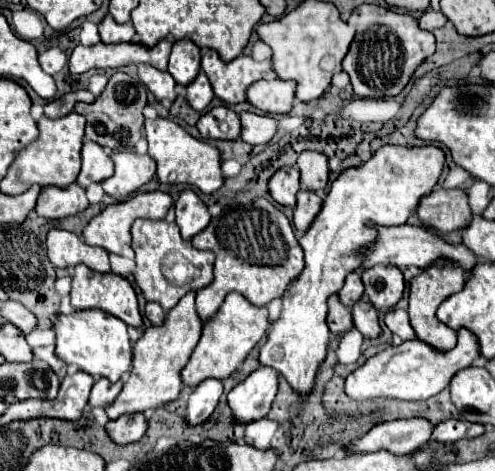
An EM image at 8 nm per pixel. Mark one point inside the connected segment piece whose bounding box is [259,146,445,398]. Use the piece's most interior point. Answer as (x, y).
(385, 191)

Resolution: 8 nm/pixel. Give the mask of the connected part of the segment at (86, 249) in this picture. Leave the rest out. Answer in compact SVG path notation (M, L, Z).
M53 228L47 234L47 256L53 266L69 268L85 264L95 272L109 272L109 254L103 248L91 248L81 236Z

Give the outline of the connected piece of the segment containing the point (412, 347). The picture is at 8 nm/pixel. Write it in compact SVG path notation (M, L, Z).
M461 328L457 346L449 352L435 352L429 344L419 340L403 342L401 346L387 346L383 352L369 358L361 368L345 378L345 394L353 400L373 400L373 398L397 398L397 400L427 400L441 390L445 390L453 378L463 368L479 356L479 344L475 336Z

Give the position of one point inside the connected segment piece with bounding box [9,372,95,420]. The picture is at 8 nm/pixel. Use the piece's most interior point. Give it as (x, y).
(74, 392)

